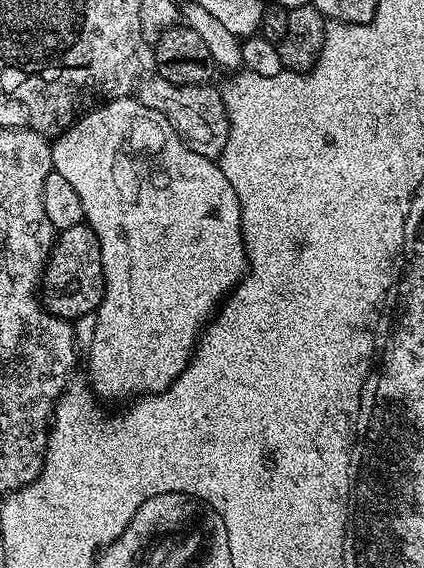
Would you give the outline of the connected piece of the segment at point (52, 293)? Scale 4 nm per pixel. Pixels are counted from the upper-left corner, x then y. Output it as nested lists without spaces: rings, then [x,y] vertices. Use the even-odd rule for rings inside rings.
[[[85,221],[73,225],[73,229],[58,232],[43,269],[41,298],[48,311],[68,321],[98,312],[103,300],[101,241],[97,241],[97,233],[93,233],[93,229]]]

